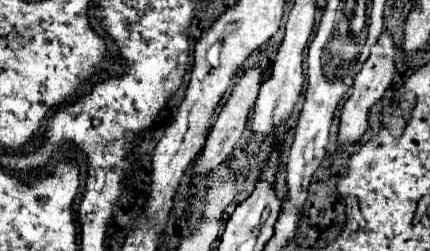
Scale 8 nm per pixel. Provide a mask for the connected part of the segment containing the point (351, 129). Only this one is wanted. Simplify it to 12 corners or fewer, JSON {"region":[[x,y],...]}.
{"region":[[385,30],[355,76],[341,110],[339,144],[361,140],[367,112],[395,76]]}

